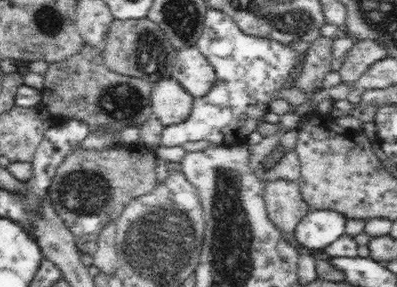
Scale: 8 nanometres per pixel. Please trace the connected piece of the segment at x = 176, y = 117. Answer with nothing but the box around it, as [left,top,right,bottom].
[151,77,193,127]

